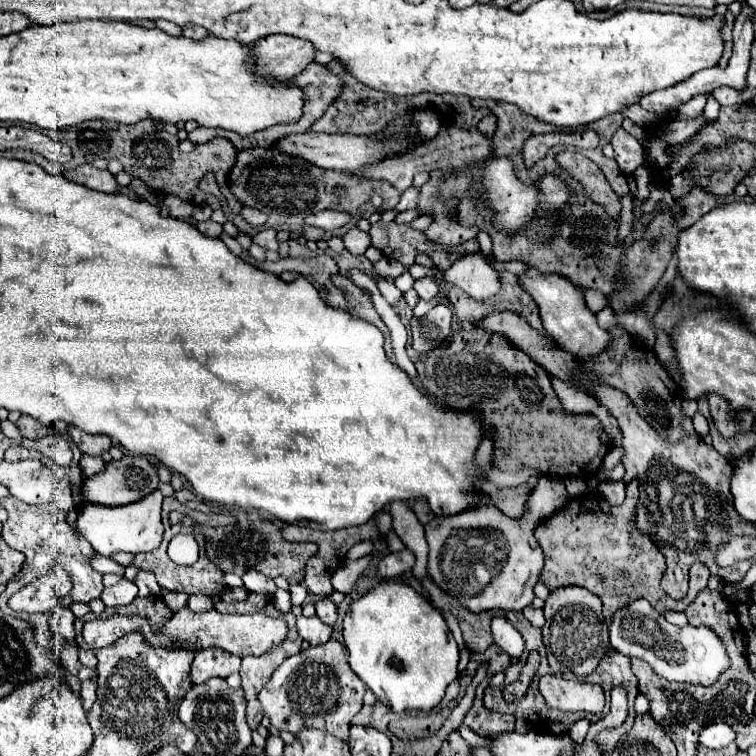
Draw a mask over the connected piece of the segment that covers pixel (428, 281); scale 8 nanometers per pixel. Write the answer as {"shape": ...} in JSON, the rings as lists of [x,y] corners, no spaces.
{"shape":[[[423,276],[423,278],[415,280],[415,290],[417,290],[419,298],[423,298],[423,300],[433,300],[439,294],[439,286],[433,276]]]}

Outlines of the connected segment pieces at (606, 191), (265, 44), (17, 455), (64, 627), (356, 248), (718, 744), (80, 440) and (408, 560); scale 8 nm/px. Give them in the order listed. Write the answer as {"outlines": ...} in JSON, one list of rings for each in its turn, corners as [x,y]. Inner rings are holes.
{"outlines":[[[[559,152],[557,154],[557,164],[571,176],[575,178],[581,186],[587,198],[599,202],[605,206],[605,210],[619,220],[619,210],[621,202],[619,198],[611,192],[611,186],[607,184],[605,176],[600,168],[591,160],[583,156],[581,152]]],[[[287,34],[265,36],[257,40],[251,50],[251,56],[255,58],[255,74],[281,82],[293,80],[303,66],[313,62],[313,54],[315,46],[311,42]]],[[[13,446],[13,448],[9,448],[7,452],[5,452],[5,460],[25,460],[25,458],[37,458],[37,460],[41,460],[43,464],[47,464],[49,468],[53,468],[55,466],[55,462],[53,460],[49,460],[47,456],[43,456],[41,452],[37,452],[37,450],[29,450],[29,448],[21,448],[21,446]]],[[[55,606],[51,612],[51,630],[53,634],[65,638],[65,640],[75,640],[75,614],[65,608],[65,606]]],[[[351,228],[351,230],[343,236],[343,242],[345,242],[345,248],[347,248],[351,254],[365,254],[365,250],[367,250],[369,244],[371,244],[369,234],[361,232],[359,228]]],[[[711,722],[703,728],[703,732],[699,736],[699,744],[721,750],[721,748],[729,746],[731,742],[735,742],[735,738],[737,738],[737,734],[731,726],[727,726],[725,722]]],[[[71,426],[69,428],[69,434],[73,436],[73,442],[77,444],[77,448],[83,454],[101,456],[103,452],[107,452],[111,448],[111,438],[109,436],[103,436],[103,434],[87,434],[87,432],[83,432],[77,426]]],[[[411,550],[391,552],[377,564],[377,576],[381,580],[391,580],[403,572],[409,572],[415,566],[415,554]]]]}

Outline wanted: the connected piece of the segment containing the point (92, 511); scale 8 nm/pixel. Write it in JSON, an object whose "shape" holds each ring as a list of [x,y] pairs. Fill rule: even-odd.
{"shape":[[[159,490],[151,492],[147,498],[127,504],[127,506],[93,506],[85,504],[79,508],[79,518],[75,522],[79,534],[93,546],[95,552],[103,556],[111,556],[115,552],[151,552],[159,548],[163,536],[161,524],[161,502],[163,494]]]}

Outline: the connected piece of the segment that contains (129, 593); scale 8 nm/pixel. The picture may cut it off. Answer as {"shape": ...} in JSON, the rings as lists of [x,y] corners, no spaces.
{"shape":[[[103,574],[103,584],[105,584],[105,588],[101,592],[101,600],[105,602],[107,608],[125,606],[125,604],[129,604],[137,596],[135,582],[127,580],[125,576]]]}

